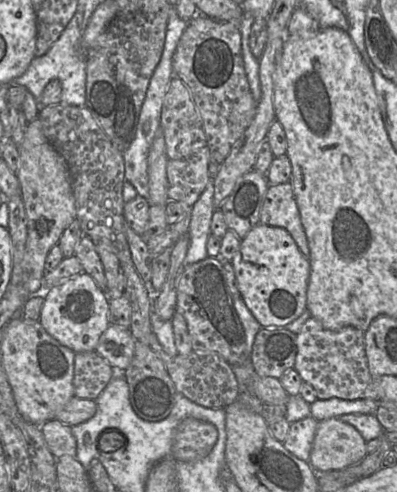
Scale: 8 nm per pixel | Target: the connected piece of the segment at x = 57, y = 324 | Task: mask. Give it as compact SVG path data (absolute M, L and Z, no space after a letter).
M85 272L53 286L41 309L39 322L45 331L74 353L95 351L101 335L110 325L109 297Z

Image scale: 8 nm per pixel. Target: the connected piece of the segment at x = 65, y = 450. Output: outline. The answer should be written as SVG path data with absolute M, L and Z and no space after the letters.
M49 420L40 426L49 450L55 458L71 456L76 458L77 441L72 434L71 426L65 425L59 420Z

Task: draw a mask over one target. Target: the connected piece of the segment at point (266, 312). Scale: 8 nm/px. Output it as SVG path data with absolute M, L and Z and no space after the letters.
M256 225L241 239L231 264L241 298L262 327L285 327L306 310L310 261L284 228Z

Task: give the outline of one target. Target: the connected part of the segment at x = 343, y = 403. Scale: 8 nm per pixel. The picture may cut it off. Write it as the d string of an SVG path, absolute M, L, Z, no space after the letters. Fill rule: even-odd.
M317 399L310 403L310 415L317 421L338 418L345 414L375 414L378 402L372 399Z

